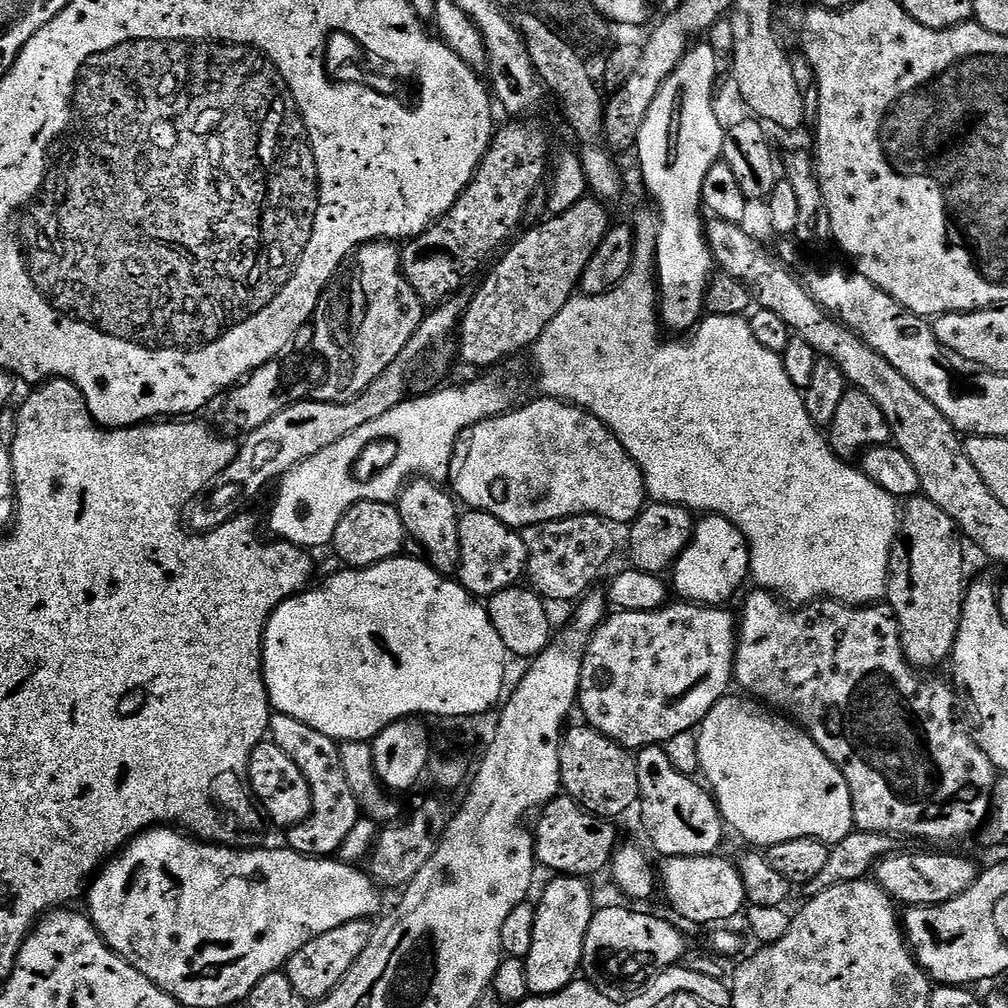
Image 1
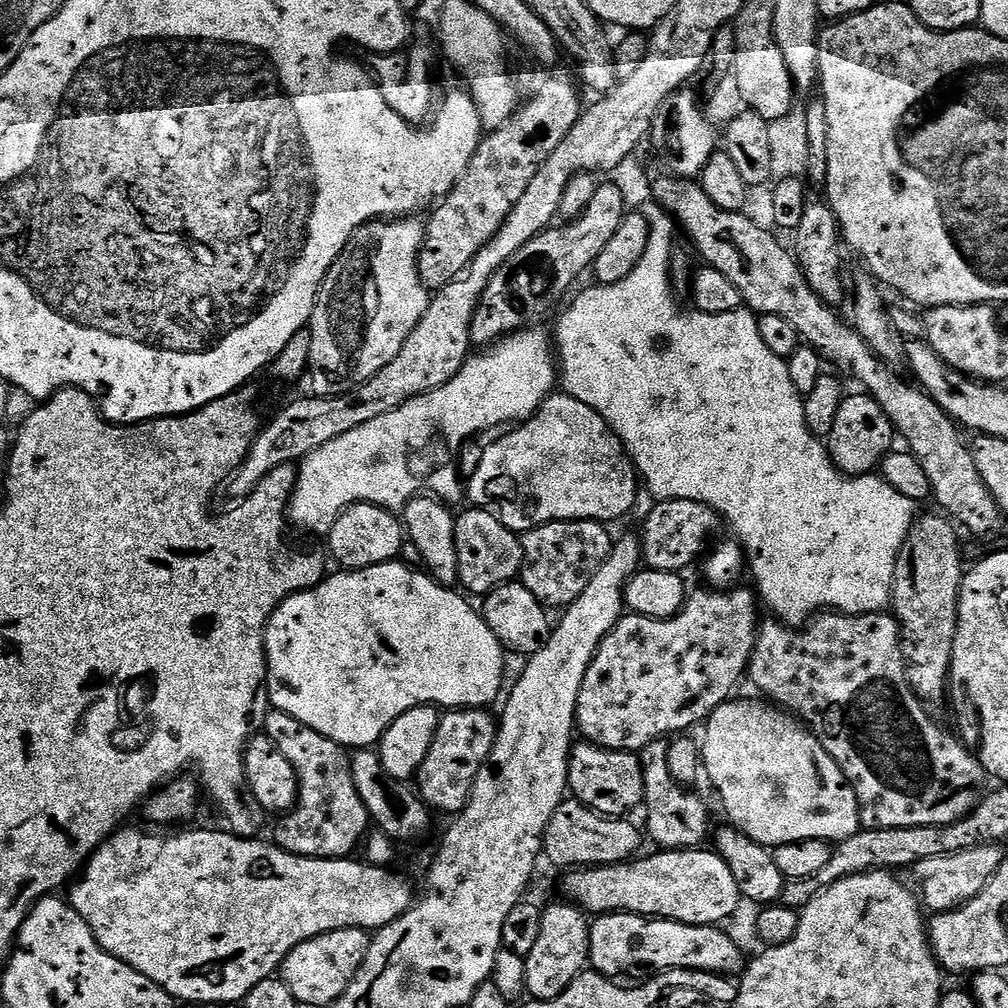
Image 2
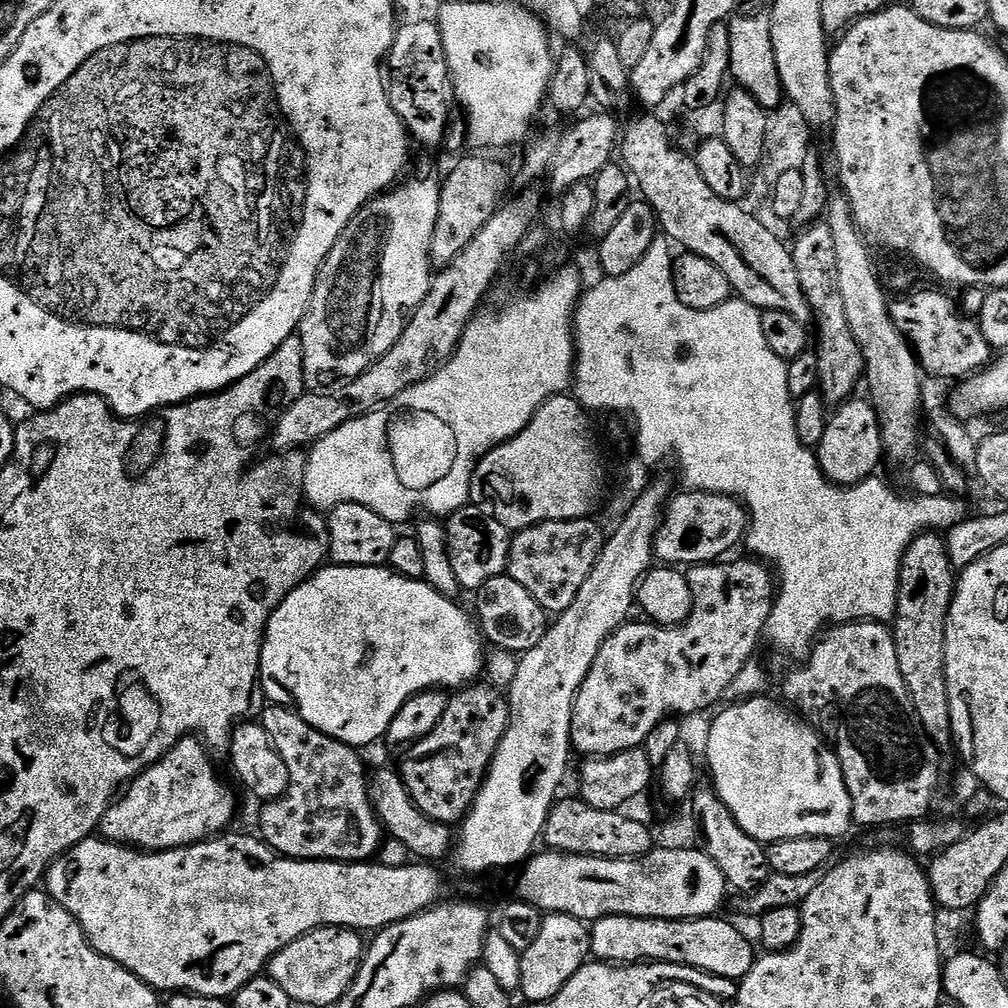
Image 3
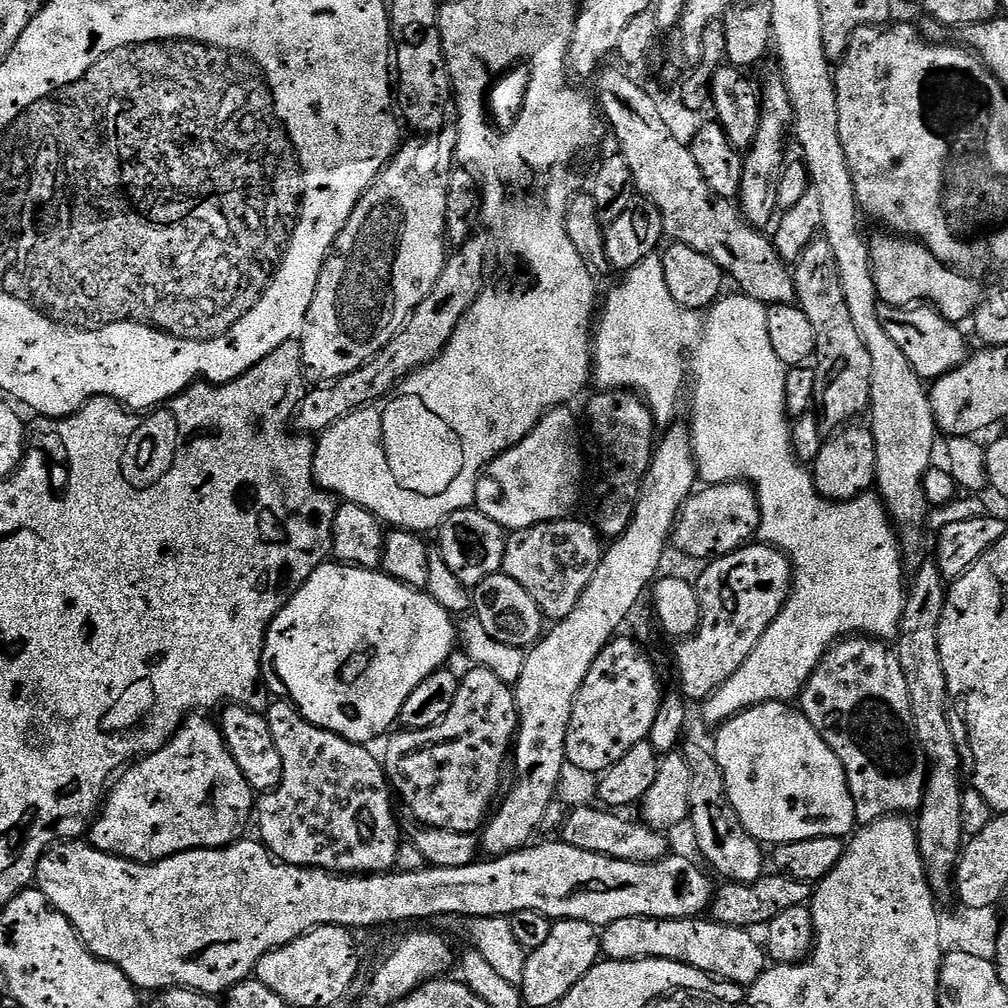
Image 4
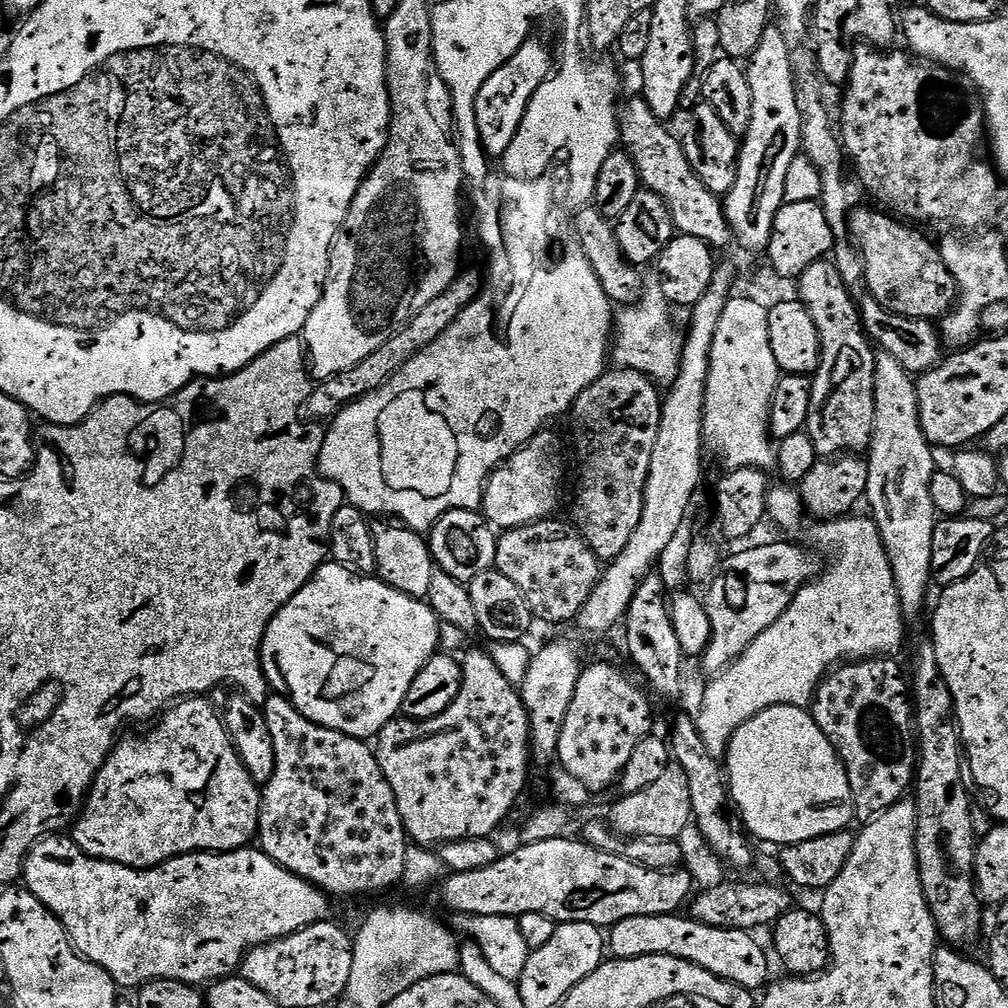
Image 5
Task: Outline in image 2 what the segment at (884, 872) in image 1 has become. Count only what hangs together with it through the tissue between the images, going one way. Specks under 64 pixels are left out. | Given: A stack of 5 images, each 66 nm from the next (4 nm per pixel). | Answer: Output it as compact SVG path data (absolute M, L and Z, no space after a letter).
M983 844L970 850L958 850L958 854L942 854L939 858L922 858L922 862L912 865L911 883L918 893L923 907L929 913L939 914L953 912L966 902L970 902L989 884L998 870L998 866L1006 859L1000 844Z

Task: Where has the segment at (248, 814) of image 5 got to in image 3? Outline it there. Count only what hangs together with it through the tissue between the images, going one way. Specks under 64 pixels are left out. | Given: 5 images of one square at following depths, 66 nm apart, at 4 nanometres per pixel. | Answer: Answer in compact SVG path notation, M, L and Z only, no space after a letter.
M199 739L180 740L159 762L150 765L127 785L123 795L109 807L102 818L99 835L109 844L122 844L146 852L169 852L171 848L202 844L205 840L227 833L236 816L236 796L220 781L208 755L209 749Z

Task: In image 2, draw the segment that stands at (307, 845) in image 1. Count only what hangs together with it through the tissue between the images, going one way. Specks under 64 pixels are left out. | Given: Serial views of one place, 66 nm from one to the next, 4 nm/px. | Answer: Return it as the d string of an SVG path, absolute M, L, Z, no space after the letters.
M269 711L262 728L274 746L286 754L286 762L294 766L298 778L296 805L277 819L280 821L276 824L276 847L295 856L313 856L315 860L351 857L355 853L352 851L361 847L370 828L370 819L354 784L352 761L344 745L335 744L285 712Z

